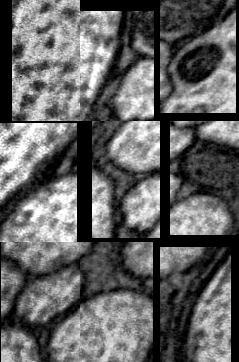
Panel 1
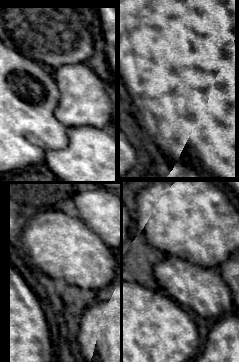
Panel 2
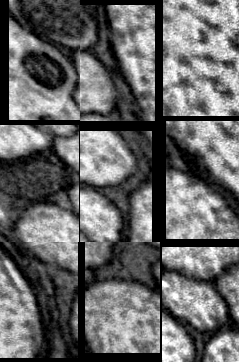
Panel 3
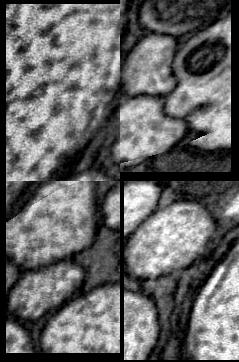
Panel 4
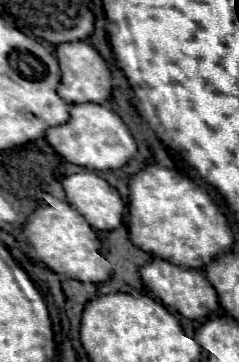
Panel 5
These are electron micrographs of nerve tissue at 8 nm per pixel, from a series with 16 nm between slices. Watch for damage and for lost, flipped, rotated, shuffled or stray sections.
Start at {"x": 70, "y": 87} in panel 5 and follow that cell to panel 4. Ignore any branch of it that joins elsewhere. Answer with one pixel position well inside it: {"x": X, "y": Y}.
{"x": 147, "y": 69}

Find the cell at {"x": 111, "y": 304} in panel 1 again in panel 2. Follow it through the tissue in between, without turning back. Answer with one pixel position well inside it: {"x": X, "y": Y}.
{"x": 142, "y": 338}

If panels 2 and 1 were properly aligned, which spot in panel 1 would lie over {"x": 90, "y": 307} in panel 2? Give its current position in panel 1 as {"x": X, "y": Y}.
{"x": 147, "y": 295}

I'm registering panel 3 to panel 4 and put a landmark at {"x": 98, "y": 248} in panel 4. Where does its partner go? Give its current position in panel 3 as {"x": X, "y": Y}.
{"x": 139, "y": 244}

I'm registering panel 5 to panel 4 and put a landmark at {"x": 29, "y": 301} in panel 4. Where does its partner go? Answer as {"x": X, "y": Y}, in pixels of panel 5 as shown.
{"x": 195, "y": 300}

